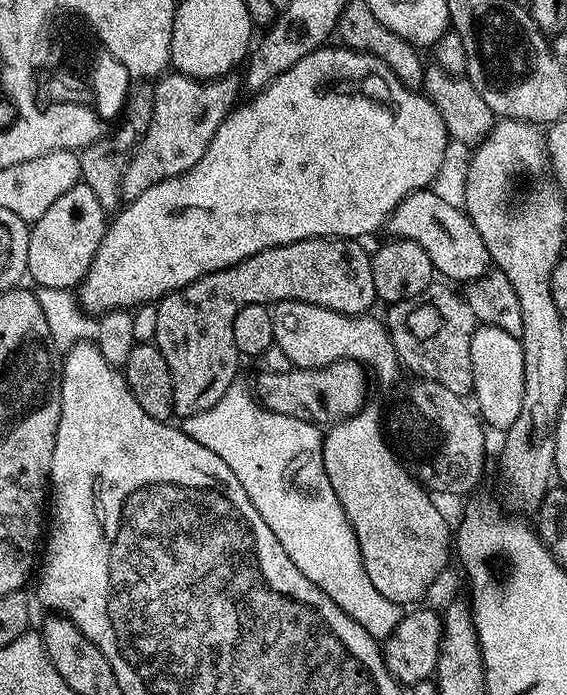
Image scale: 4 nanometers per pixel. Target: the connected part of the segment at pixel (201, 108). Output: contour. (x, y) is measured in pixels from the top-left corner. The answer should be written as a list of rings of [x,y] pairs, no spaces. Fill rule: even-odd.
[[[175,70],[161,75],[154,84],[154,114],[150,126],[124,171],[120,187],[123,199],[138,198],[150,190],[150,186],[158,186],[158,182],[190,170],[190,166],[206,154],[218,126],[222,126],[229,112],[236,107],[239,92],[242,92],[242,80],[236,74],[215,80],[194,80]]]

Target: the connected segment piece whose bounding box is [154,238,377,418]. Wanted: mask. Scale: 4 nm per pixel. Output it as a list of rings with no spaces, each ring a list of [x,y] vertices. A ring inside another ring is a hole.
[[[317,238],[315,240],[299,240],[293,244],[274,246],[273,248],[262,250],[258,254],[254,254],[250,258],[238,262],[234,266],[206,274],[202,278],[190,282],[190,286],[179,288],[176,292],[170,293],[169,296],[161,298],[155,305],[156,337],[154,337],[154,343],[158,350],[162,350],[162,358],[166,358],[166,366],[170,366],[173,413],[175,413],[177,417],[183,418],[198,414],[202,410],[210,410],[210,406],[214,406],[214,402],[218,402],[218,398],[222,398],[222,394],[226,394],[226,390],[230,390],[230,386],[237,383],[238,376],[236,376],[236,371],[239,370],[242,360],[234,346],[234,318],[238,315],[238,310],[242,310],[242,306],[250,306],[251,304],[271,305],[278,300],[297,300],[298,302],[306,302],[307,304],[313,304],[314,306],[329,308],[335,312],[342,312],[345,316],[362,316],[371,313],[373,311],[372,304],[375,305],[377,303],[376,291],[374,290],[372,257],[369,249],[364,249],[360,244],[363,243],[356,238]]]

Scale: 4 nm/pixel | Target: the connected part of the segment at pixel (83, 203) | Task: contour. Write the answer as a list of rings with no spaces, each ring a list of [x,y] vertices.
[[[81,182],[66,190],[66,194],[62,194],[62,198],[58,198],[58,202],[54,202],[54,206],[50,206],[50,210],[46,210],[46,214],[42,214],[42,218],[38,218],[31,225],[28,234],[27,270],[30,280],[32,276],[31,283],[40,288],[75,289],[83,282],[84,275],[90,270],[94,262],[94,254],[98,254],[98,246],[104,240],[105,227],[106,213],[102,210],[98,197],[90,190],[90,186]]]

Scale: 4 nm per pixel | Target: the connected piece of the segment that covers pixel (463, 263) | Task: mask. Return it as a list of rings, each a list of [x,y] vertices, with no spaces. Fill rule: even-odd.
[[[432,191],[415,192],[407,196],[388,217],[387,231],[392,231],[389,233],[393,237],[418,242],[418,246],[430,254],[433,269],[439,275],[441,272],[445,281],[471,282],[486,275],[490,271],[492,259],[486,250],[486,242],[482,242],[482,234],[474,230],[474,222],[470,222],[463,207],[456,205],[455,208],[450,201],[443,200],[438,193]]]

